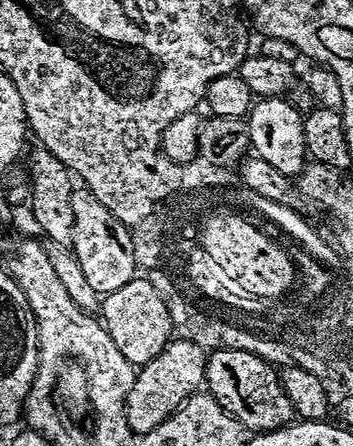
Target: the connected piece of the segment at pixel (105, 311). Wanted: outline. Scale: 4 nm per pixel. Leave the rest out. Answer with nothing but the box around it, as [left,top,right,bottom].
[98,276,174,368]

